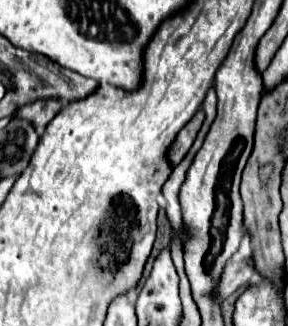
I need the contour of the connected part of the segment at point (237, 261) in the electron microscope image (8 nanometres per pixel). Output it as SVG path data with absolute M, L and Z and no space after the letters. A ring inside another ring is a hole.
M245 235L238 250L232 256L232 260L224 268L222 280L216 288L218 298L222 298L222 300L228 298L236 288L240 288L242 284L248 284L250 280L254 280L254 274L256 274L256 268L254 268L251 240L248 235Z

